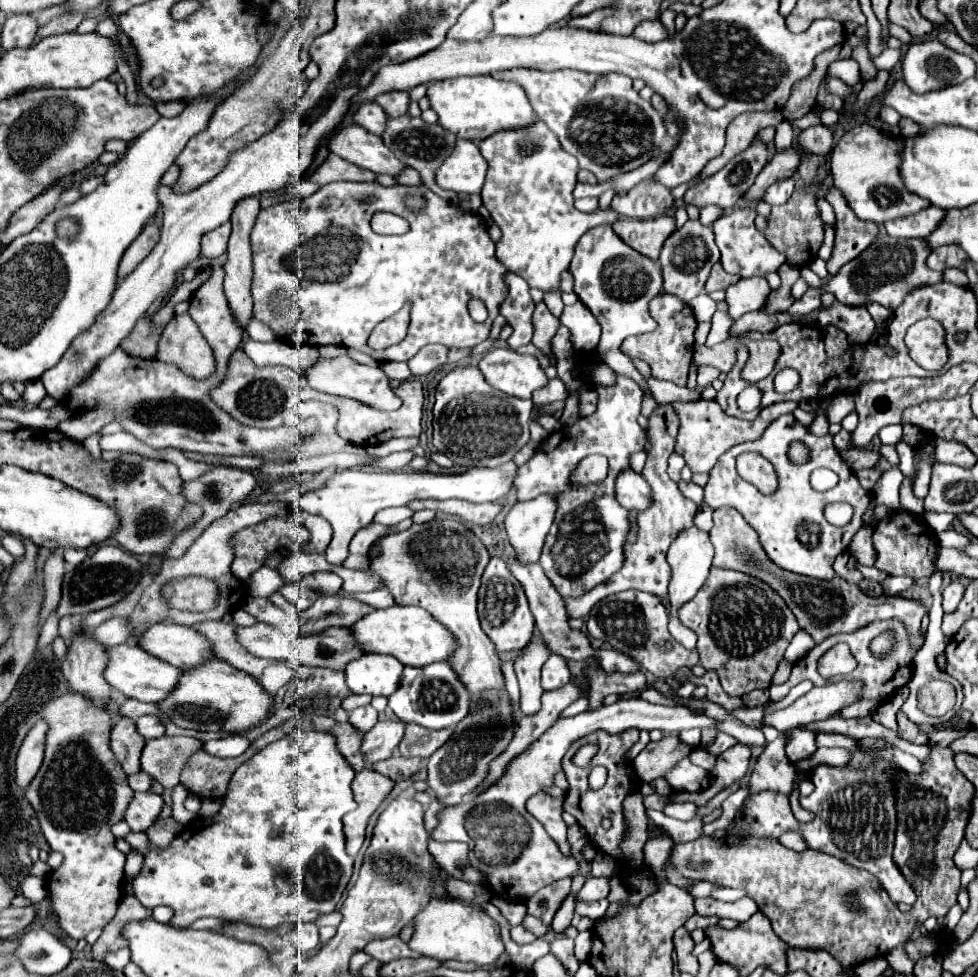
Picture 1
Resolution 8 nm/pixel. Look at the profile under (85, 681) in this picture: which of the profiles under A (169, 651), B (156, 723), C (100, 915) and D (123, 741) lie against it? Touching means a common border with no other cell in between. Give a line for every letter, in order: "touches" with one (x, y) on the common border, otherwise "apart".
A: apart
B: apart
C: touches (88, 698)
D: apart

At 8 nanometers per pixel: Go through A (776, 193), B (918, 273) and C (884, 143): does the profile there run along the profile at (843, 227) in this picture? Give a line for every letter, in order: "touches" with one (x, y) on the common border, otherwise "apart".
A: apart
B: touches (856, 256)
C: touches (852, 210)

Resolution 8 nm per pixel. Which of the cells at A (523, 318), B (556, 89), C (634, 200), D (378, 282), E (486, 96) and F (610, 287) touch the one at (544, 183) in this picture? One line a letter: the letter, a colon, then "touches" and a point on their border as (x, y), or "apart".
A: touches (521, 278)
B: touches (559, 141)
C: touches (616, 210)
D: touches (498, 258)
E: touches (505, 129)
F: touches (579, 239)

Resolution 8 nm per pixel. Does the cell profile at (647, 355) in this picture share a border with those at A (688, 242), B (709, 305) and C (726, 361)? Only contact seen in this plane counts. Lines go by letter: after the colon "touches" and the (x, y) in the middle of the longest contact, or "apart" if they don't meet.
A: touches (676, 296)
B: touches (692, 311)
C: touches (692, 351)

